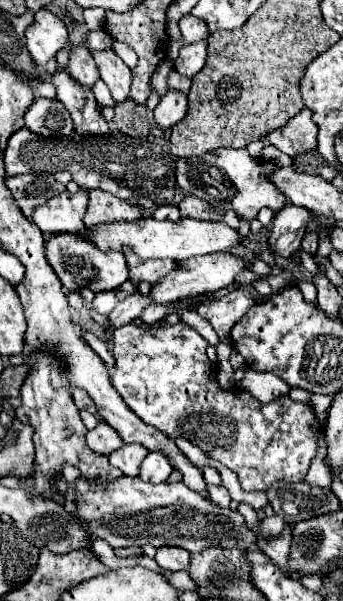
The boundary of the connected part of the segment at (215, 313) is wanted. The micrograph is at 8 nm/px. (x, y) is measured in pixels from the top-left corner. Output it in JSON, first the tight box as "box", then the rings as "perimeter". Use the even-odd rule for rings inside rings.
{"box":[196,288,254,342],"perimeter":[[[238,288],[228,292],[220,300],[200,304],[196,312],[212,324],[212,328],[216,330],[222,342],[230,342],[232,326],[250,310],[252,304],[254,304],[254,298],[250,296],[250,292]]]}

